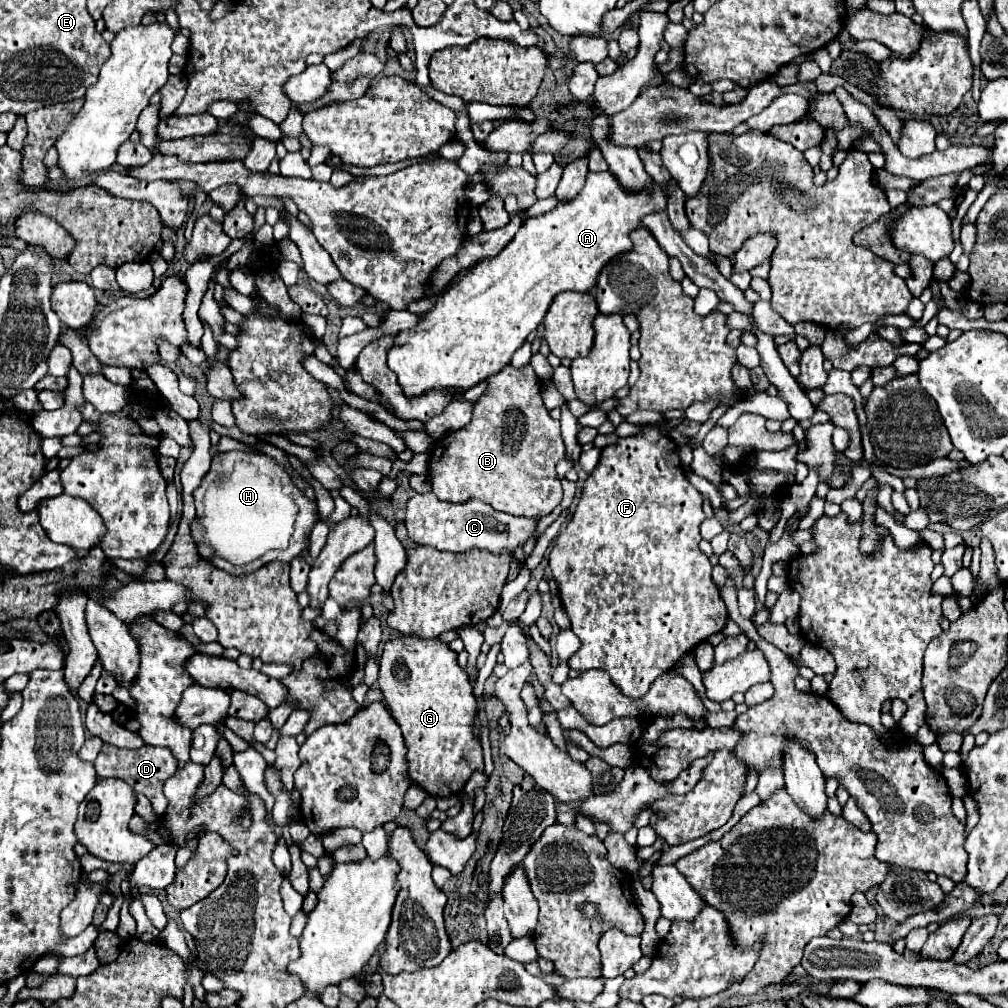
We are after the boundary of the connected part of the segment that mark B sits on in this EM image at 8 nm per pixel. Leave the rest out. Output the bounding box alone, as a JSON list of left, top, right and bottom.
[429,365,565,517]

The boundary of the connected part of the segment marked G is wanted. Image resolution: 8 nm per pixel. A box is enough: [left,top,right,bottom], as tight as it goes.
[379,639,483,797]

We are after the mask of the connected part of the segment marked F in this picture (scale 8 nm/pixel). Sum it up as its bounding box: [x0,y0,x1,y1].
[549,427,727,697]

